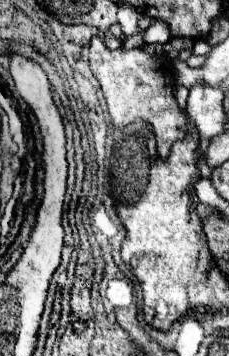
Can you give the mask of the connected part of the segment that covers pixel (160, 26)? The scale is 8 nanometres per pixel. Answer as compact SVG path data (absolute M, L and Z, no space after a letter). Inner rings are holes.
M154 20L149 28L144 32L144 40L148 43L165 44L169 41L169 28L165 22Z

